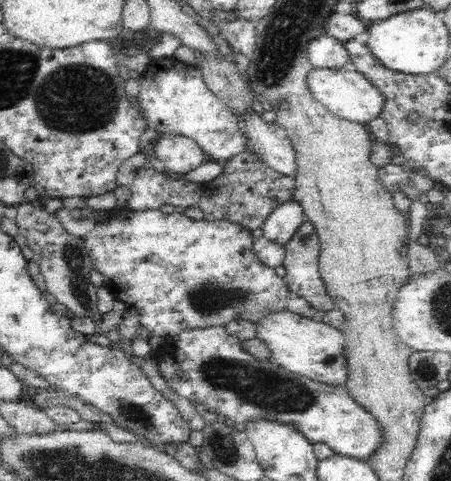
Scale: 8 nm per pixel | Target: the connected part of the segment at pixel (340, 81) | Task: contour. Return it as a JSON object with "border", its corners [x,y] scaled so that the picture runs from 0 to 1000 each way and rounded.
{"border":[[[698,141],[685,158],[683,183],[703,210],[710,210],[738,239],[809,260],[836,247],[854,218],[854,200],[840,189],[840,183],[814,166],[805,152],[785,143]]]}

